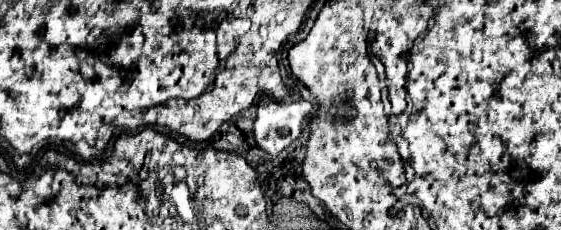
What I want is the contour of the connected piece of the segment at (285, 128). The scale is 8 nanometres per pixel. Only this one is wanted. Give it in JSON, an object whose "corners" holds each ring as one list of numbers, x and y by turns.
{"corners":[[260,100,254,122,258,146,268,154,282,152,290,142,294,142,294,138,302,134,304,122,308,122,312,116,312,108,314,106,306,100]]}

